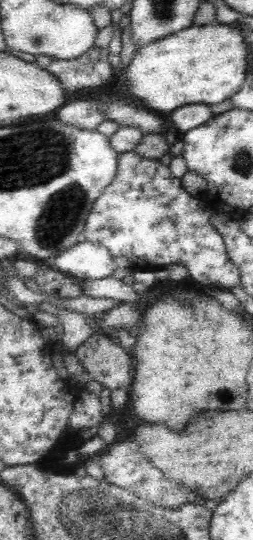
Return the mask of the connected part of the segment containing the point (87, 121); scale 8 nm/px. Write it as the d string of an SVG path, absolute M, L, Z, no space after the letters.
M76 101L75 103L68 103L57 110L56 118L67 126L80 128L84 131L94 130L98 128L101 122L104 122L99 108L96 103L90 103L90 101Z

